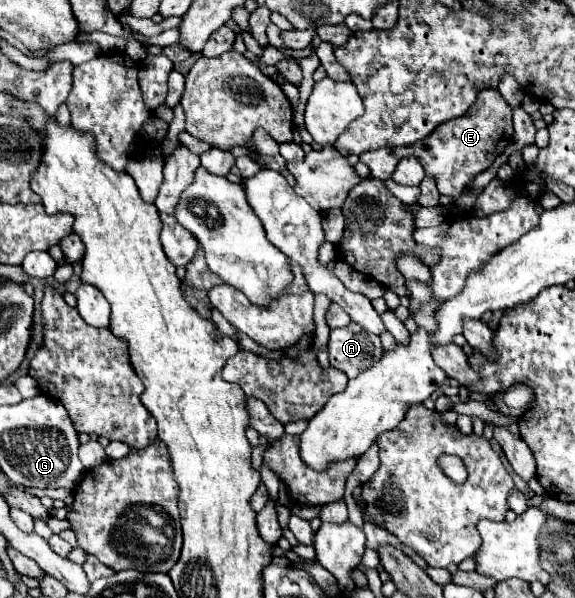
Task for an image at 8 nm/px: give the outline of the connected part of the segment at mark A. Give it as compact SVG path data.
M354 322L346 328L336 328L330 332L328 350L330 364L342 370L348 378L356 378L384 354L380 336L366 332Z

